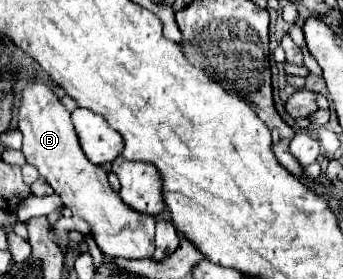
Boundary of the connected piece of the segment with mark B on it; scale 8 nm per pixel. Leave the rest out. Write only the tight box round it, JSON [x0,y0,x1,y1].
[19,80,155,258]

